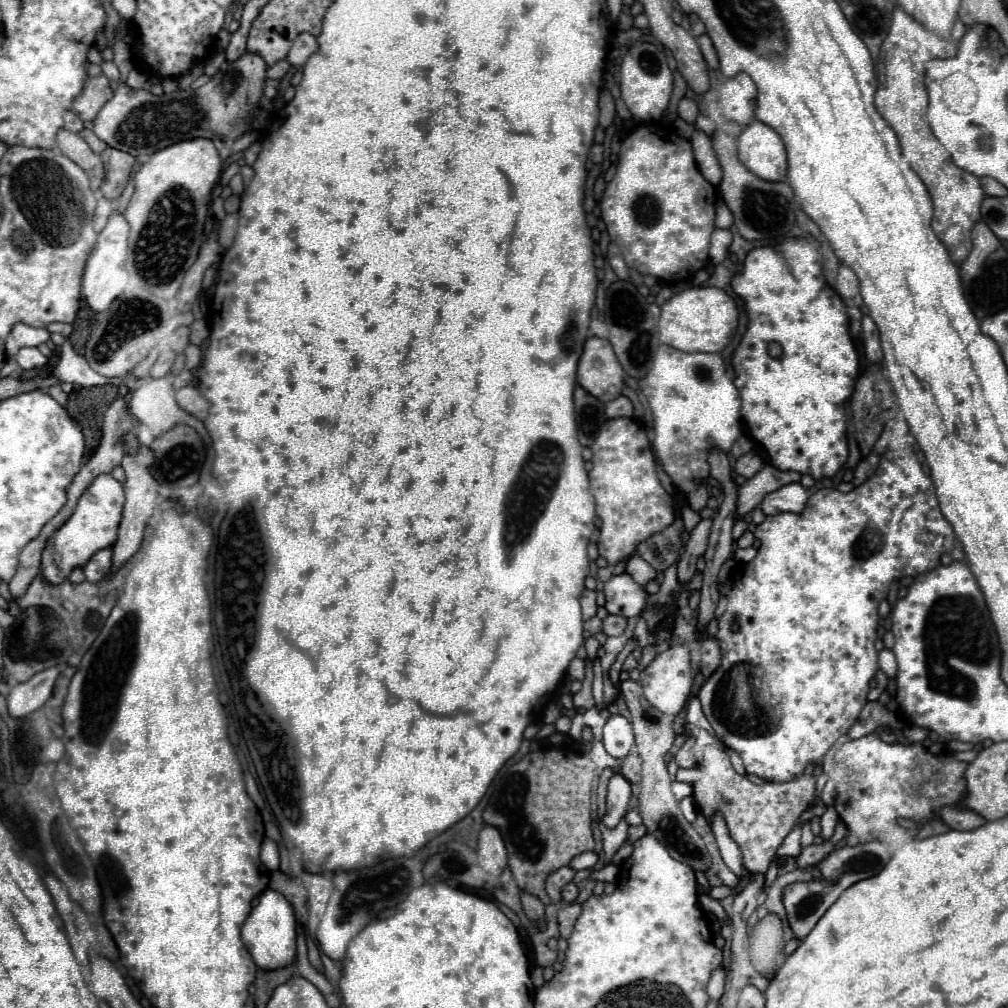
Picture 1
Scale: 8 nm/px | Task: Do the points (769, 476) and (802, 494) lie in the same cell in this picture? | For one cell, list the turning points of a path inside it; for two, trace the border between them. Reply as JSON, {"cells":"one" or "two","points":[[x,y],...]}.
{"cells":"two","points":[[760,506],[762,499],[764,499],[764,497],[768,495],[768,493],[773,493],[774,491],[781,489],[784,485],[800,482]]}

